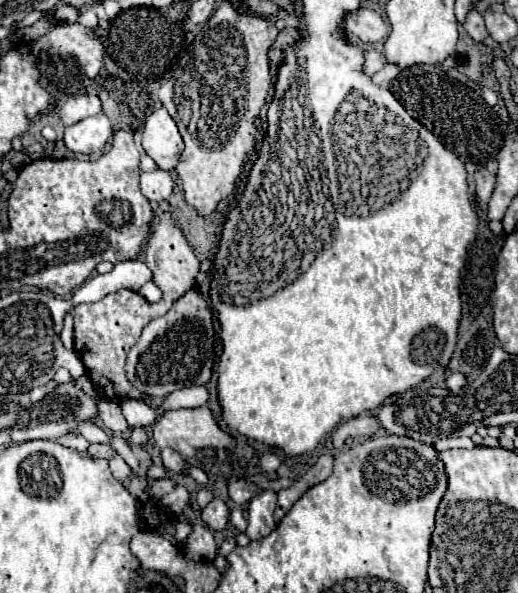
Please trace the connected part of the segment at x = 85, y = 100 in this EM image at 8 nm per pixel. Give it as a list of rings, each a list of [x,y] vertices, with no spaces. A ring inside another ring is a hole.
[[[72,95],[60,105],[58,117],[68,127],[90,115],[98,115],[100,111],[102,111],[102,107],[100,107],[100,99],[96,95]]]

